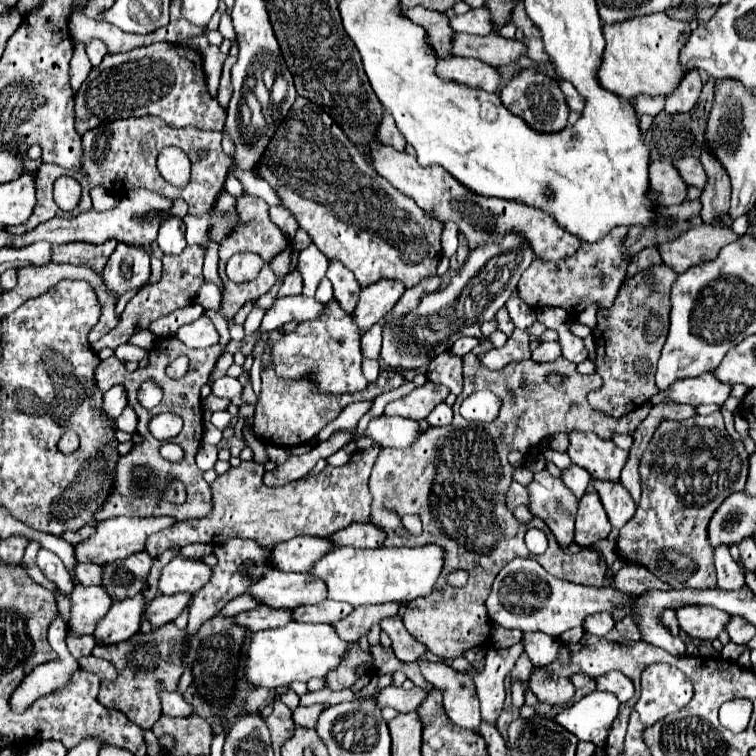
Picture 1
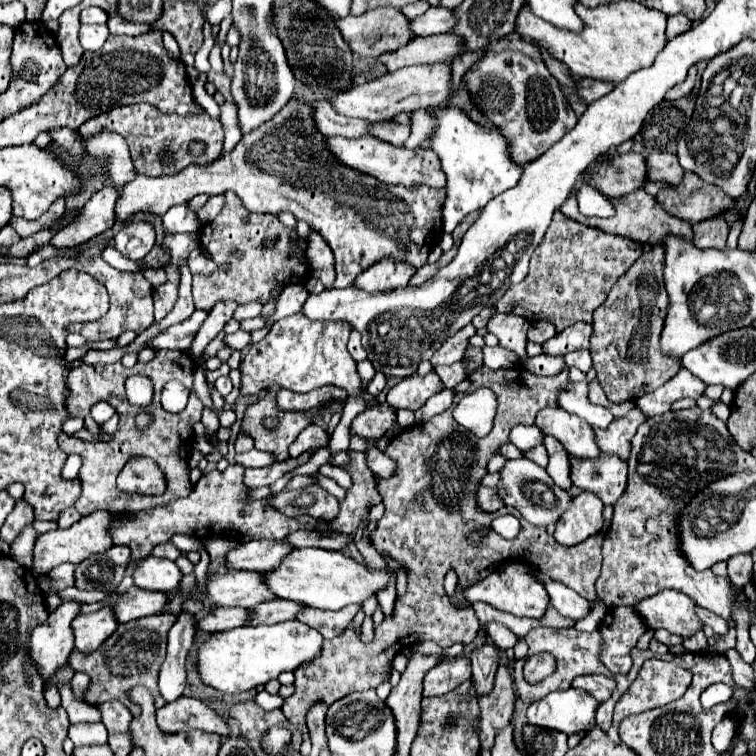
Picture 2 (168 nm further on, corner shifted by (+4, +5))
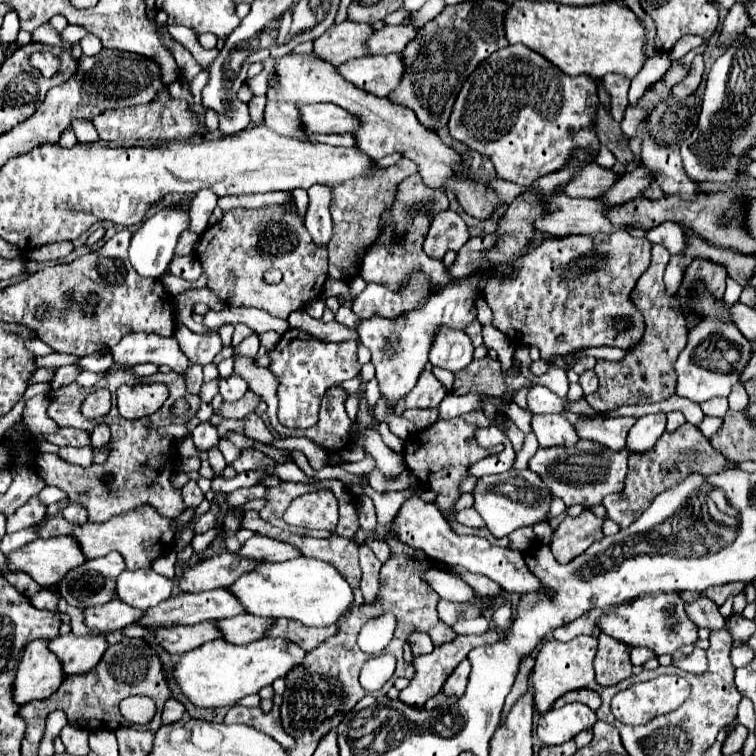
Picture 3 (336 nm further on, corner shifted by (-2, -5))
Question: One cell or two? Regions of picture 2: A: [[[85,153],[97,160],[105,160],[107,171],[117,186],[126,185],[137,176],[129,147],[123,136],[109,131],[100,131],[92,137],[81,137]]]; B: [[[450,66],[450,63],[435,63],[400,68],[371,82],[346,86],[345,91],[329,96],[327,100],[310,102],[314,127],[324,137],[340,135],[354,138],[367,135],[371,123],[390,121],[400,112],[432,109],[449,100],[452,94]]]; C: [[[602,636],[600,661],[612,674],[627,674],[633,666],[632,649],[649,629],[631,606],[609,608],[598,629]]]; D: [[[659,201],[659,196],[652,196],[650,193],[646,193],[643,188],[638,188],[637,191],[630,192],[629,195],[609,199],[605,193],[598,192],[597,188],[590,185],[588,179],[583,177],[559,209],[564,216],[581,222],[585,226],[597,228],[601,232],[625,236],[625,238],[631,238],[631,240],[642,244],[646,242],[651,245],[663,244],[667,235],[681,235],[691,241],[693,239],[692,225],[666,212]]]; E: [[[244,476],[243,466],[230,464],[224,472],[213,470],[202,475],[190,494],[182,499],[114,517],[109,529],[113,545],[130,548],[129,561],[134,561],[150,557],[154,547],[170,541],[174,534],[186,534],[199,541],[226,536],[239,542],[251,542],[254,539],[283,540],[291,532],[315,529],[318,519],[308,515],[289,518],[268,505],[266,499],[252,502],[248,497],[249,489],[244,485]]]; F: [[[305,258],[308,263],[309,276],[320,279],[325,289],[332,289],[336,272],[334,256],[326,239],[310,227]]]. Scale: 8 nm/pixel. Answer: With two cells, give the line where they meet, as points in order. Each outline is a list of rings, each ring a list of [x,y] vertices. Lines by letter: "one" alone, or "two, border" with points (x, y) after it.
A: one
B: two, border (327, 100), (329, 105), (338, 113), (371, 122)
C: one
D: two, border (576, 189), (578, 209), (587, 216), (609, 217), (614, 212), (611, 199)
E: one
F: one

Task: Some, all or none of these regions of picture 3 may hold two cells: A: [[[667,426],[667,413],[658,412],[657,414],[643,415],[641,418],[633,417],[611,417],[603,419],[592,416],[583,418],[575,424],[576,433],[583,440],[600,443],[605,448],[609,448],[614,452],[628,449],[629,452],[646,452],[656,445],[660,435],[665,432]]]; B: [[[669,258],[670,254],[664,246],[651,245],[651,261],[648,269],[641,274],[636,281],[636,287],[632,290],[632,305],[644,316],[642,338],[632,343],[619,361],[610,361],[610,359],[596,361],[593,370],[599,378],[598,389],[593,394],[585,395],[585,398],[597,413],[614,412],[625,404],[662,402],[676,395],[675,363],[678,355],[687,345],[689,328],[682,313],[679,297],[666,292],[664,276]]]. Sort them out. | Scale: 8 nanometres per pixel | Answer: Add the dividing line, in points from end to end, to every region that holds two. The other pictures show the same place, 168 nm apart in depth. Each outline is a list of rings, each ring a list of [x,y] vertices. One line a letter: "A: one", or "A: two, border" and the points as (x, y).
A: two, border (637, 420), (628, 430), (626, 436), (627, 448)
B: one

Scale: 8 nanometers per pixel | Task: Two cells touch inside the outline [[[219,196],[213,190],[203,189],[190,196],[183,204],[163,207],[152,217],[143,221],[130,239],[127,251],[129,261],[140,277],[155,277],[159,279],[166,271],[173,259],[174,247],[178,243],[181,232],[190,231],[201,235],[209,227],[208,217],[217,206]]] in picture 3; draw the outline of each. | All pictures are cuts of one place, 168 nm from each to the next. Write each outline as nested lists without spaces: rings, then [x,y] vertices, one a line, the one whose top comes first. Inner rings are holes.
[[[203,189],[190,196],[187,231],[201,235],[209,227],[208,217],[217,206],[219,196],[213,190]]]
[[[186,200],[180,205],[163,207],[162,210],[156,211],[152,217],[143,221],[140,228],[132,234],[127,254],[130,263],[140,277],[159,279],[168,271],[168,266],[173,259],[174,247],[178,243],[180,234],[187,231],[189,203],[190,200]]]

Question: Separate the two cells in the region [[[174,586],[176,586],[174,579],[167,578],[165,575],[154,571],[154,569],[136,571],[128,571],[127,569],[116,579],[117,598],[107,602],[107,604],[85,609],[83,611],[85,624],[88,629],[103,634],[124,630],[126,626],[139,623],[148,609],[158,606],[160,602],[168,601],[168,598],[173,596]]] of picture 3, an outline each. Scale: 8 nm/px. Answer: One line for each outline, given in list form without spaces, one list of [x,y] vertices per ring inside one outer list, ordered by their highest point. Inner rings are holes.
[[[141,569],[120,574],[116,579],[117,598],[133,608],[147,611],[173,596],[174,579],[154,569]]]
[[[120,598],[107,602],[107,604],[87,608],[83,611],[85,624],[88,629],[108,634],[121,631],[126,626],[139,623],[146,615],[146,611],[133,608]]]

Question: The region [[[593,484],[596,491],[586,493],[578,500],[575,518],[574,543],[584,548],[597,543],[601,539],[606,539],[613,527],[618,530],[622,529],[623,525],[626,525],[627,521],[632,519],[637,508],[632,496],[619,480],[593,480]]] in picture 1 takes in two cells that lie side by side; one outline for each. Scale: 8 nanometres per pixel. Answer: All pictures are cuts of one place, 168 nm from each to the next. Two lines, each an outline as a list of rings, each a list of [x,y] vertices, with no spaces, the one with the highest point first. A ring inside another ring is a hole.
[[[593,480],[601,503],[614,529],[622,529],[632,519],[636,511],[632,496],[620,481]]]
[[[590,491],[578,500],[574,543],[588,547],[606,539],[613,527],[597,491]]]

